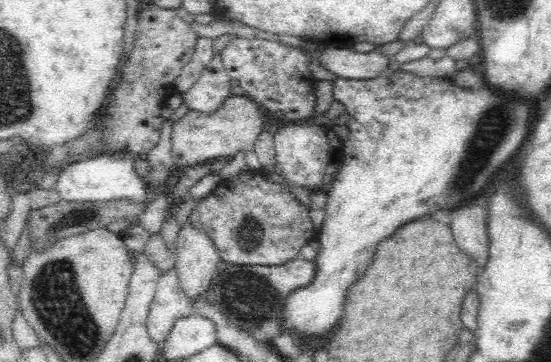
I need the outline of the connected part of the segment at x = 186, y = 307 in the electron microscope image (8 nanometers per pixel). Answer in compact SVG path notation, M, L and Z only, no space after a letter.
M171 267L159 277L157 293L151 301L145 327L151 333L155 343L163 343L169 337L173 325L193 313L195 313L195 307L179 285L177 269Z

